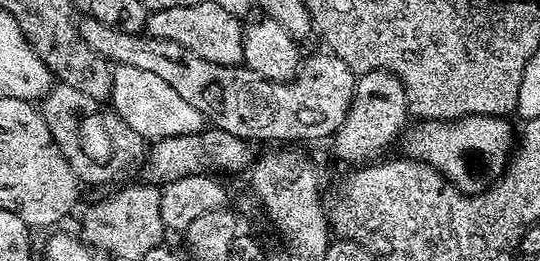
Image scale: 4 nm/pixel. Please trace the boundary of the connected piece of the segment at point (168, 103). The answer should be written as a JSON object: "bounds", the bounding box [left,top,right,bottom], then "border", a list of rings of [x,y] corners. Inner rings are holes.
{"bounds":[110,65,205,139],"border":[[[115,65],[111,75],[110,108],[125,124],[133,127],[137,135],[145,139],[158,139],[160,137],[180,137],[190,133],[201,133],[205,129],[205,118],[197,107],[185,103],[165,79],[153,75],[150,71],[137,71],[137,67],[128,65]]]}

